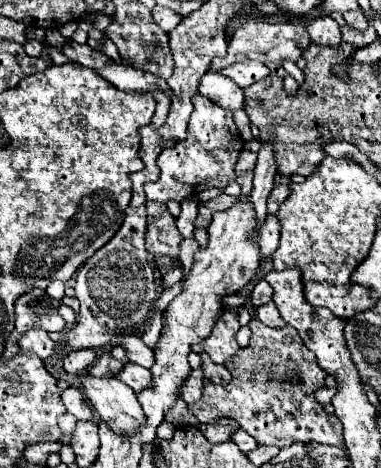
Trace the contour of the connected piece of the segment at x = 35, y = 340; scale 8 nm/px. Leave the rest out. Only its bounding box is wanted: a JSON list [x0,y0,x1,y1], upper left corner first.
[18,329,56,361]

